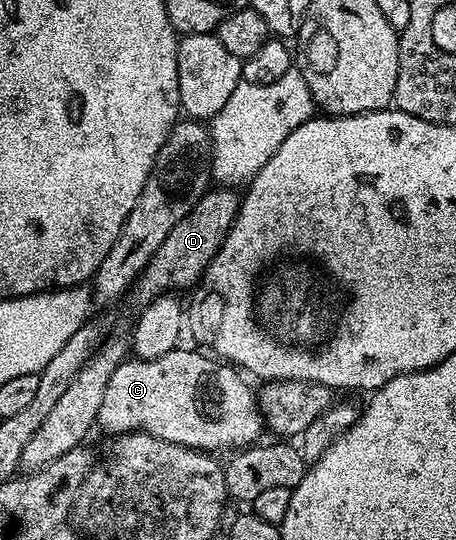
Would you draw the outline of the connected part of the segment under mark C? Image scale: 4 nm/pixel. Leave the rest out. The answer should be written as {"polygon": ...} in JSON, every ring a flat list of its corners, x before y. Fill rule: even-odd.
{"polygon":[[178,346,171,350,171,354,163,354,154,360,127,358,115,374,111,374,111,382,99,405,96,427,108,434,146,432,163,442,210,454,217,454,220,448,240,450,258,443,262,439,263,421,257,408,257,393,252,387,249,389,250,381,234,365,201,352,188,352,185,346]]}

